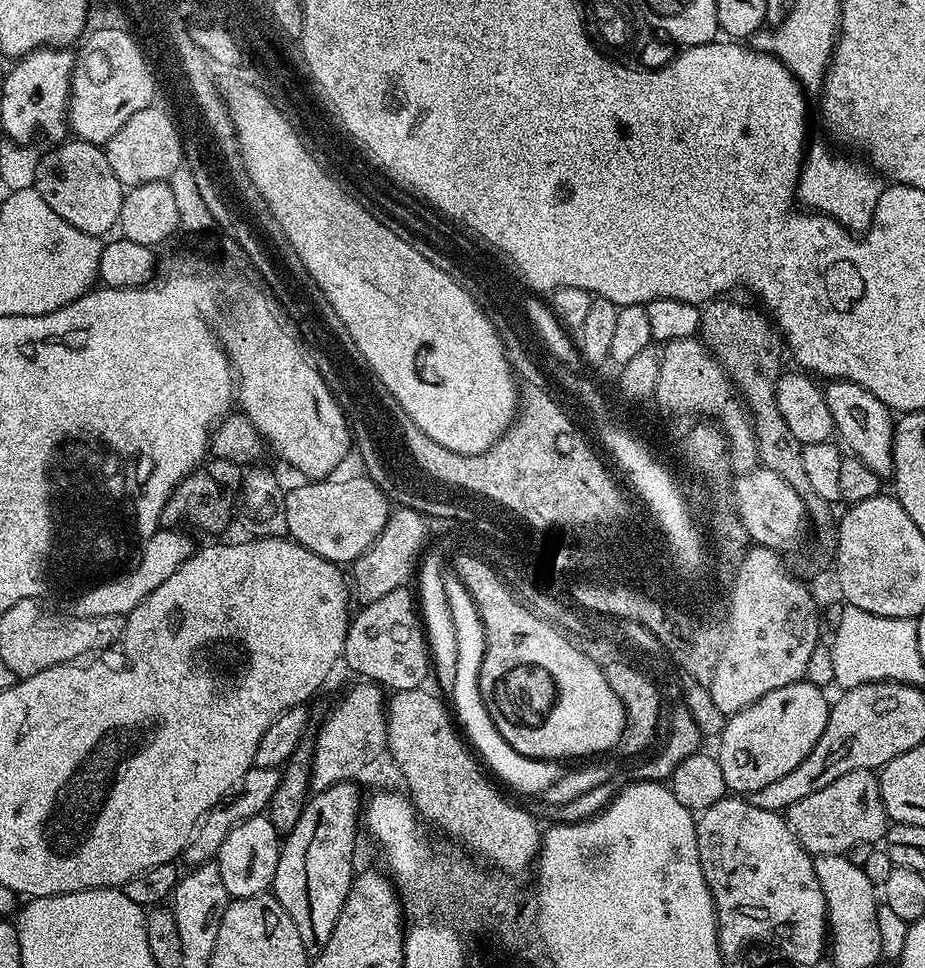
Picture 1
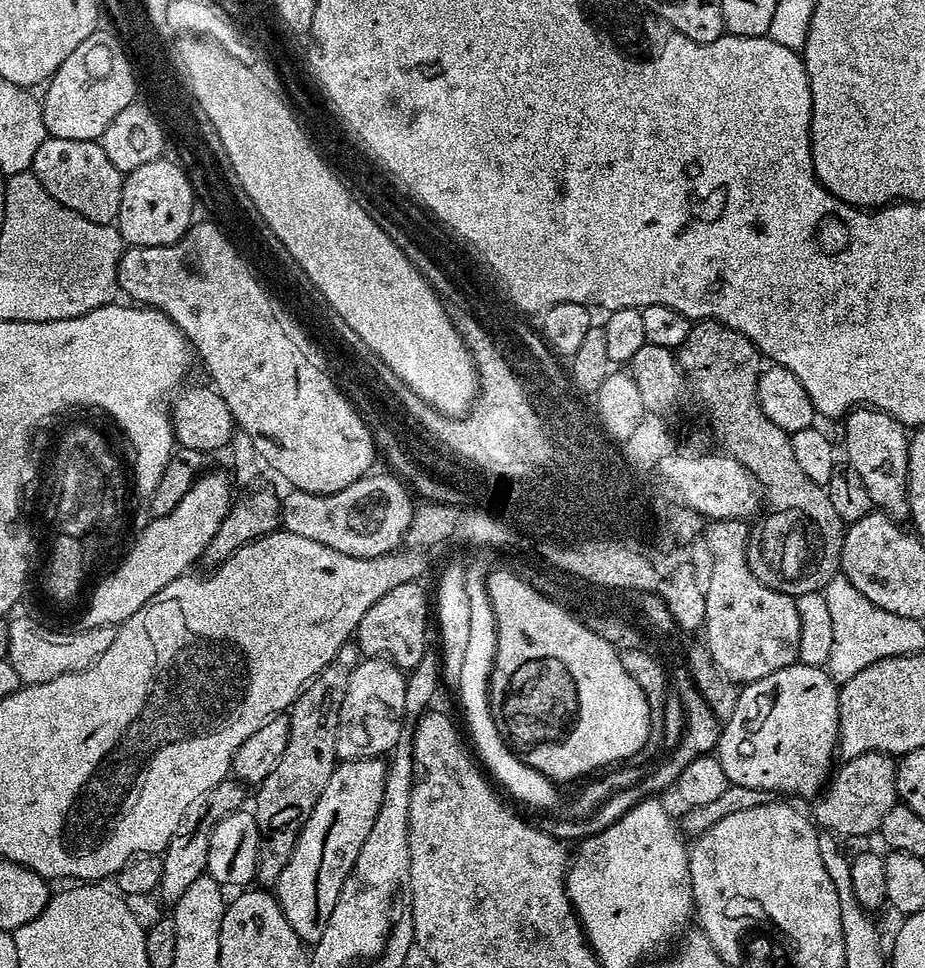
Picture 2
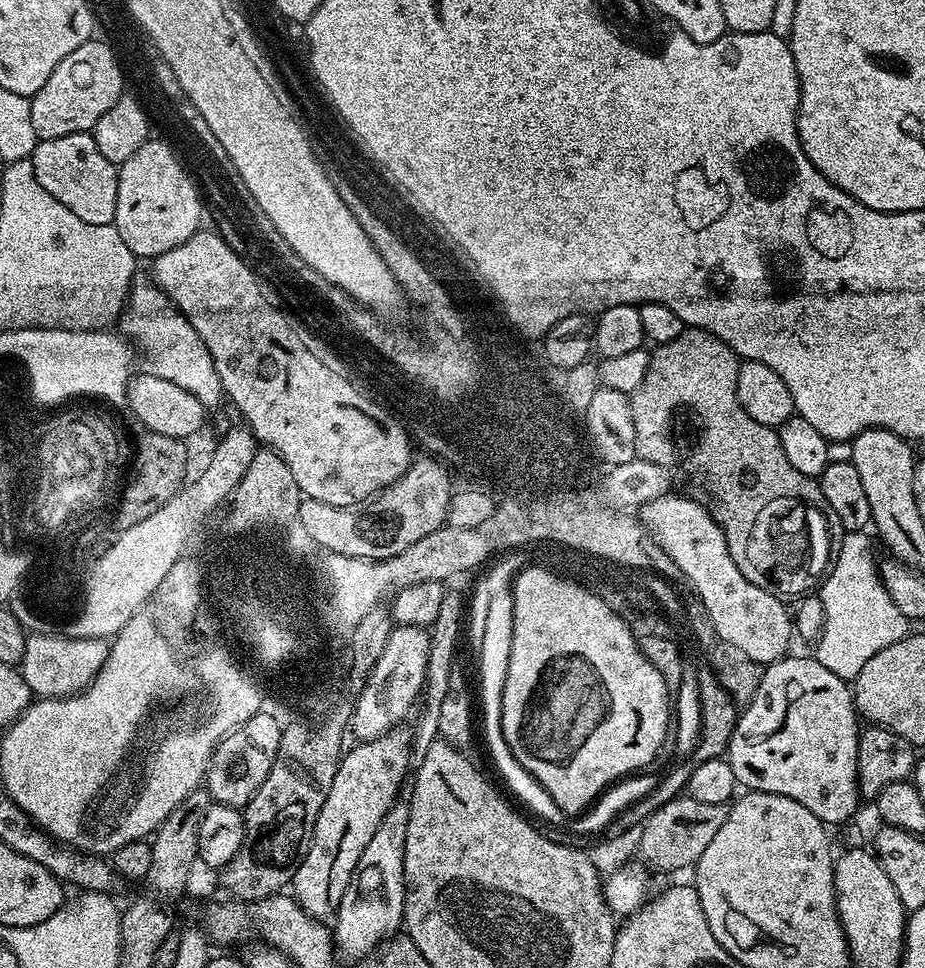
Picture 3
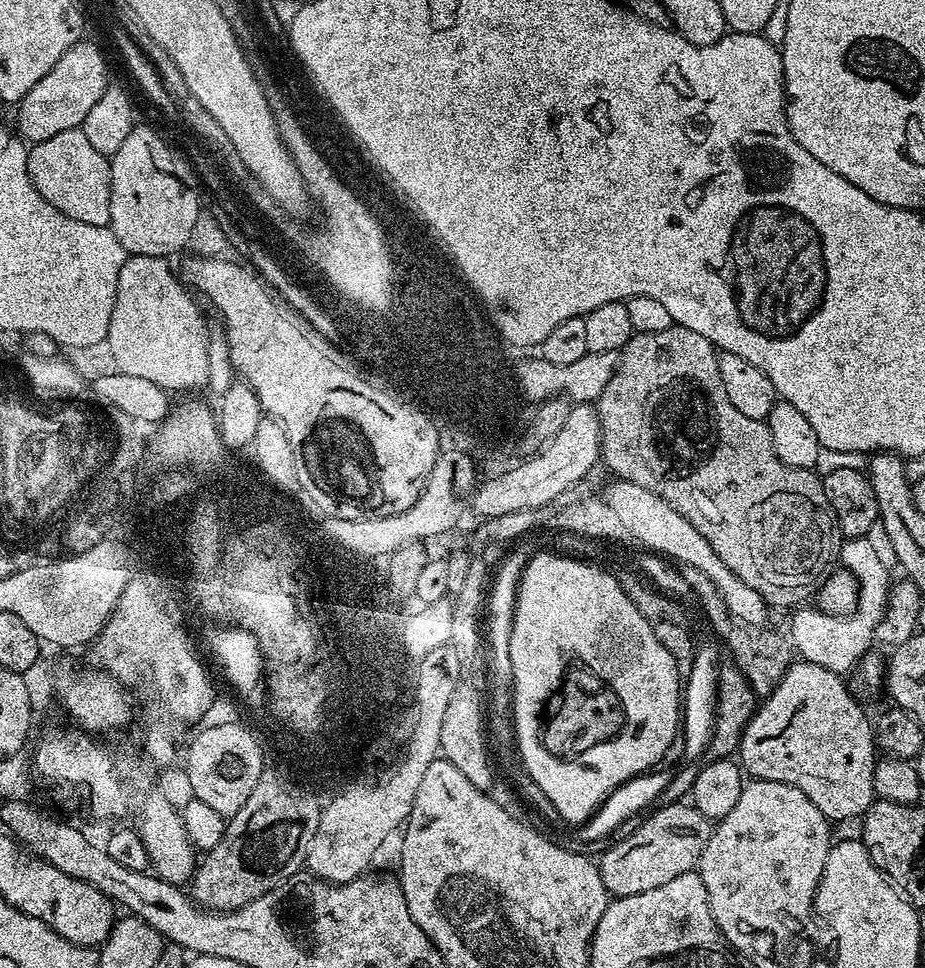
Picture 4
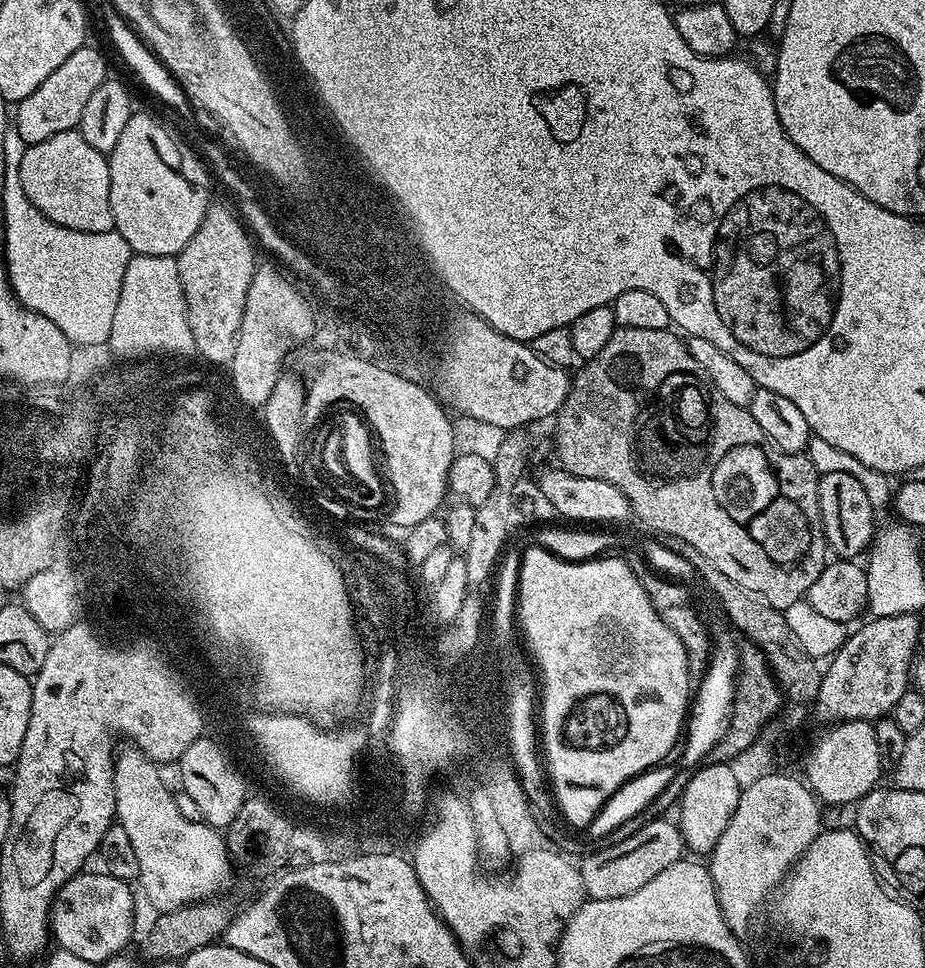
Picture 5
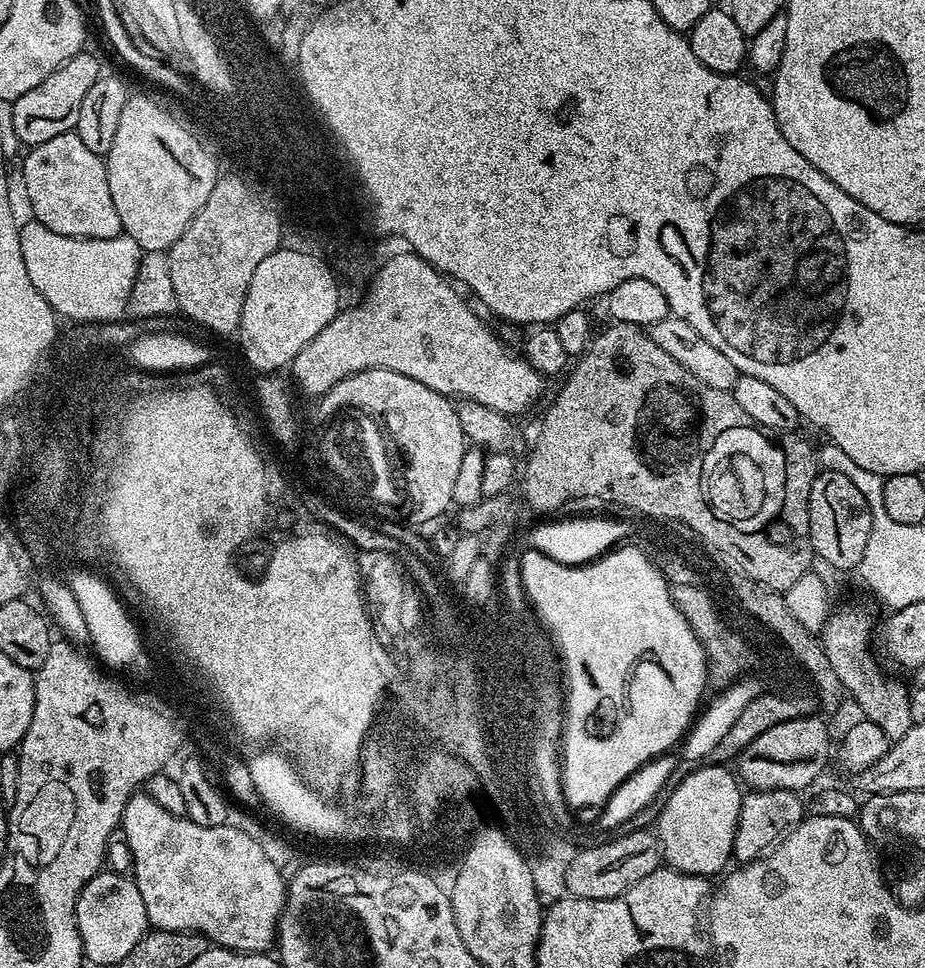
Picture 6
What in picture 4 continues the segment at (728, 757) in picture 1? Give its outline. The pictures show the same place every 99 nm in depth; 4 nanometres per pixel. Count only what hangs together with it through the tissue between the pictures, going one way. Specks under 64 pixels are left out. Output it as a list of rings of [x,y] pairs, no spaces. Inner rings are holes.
[[[808,660],[791,663],[773,692],[759,701],[738,753],[751,779],[786,782],[802,790],[829,822],[863,816],[876,796],[874,724],[840,680],[839,675],[822,674]]]

